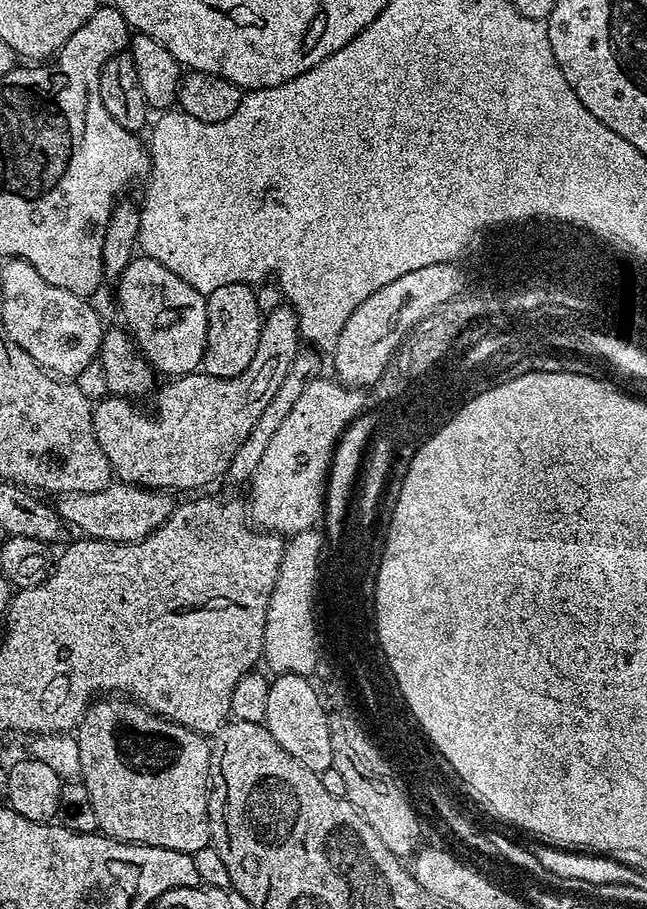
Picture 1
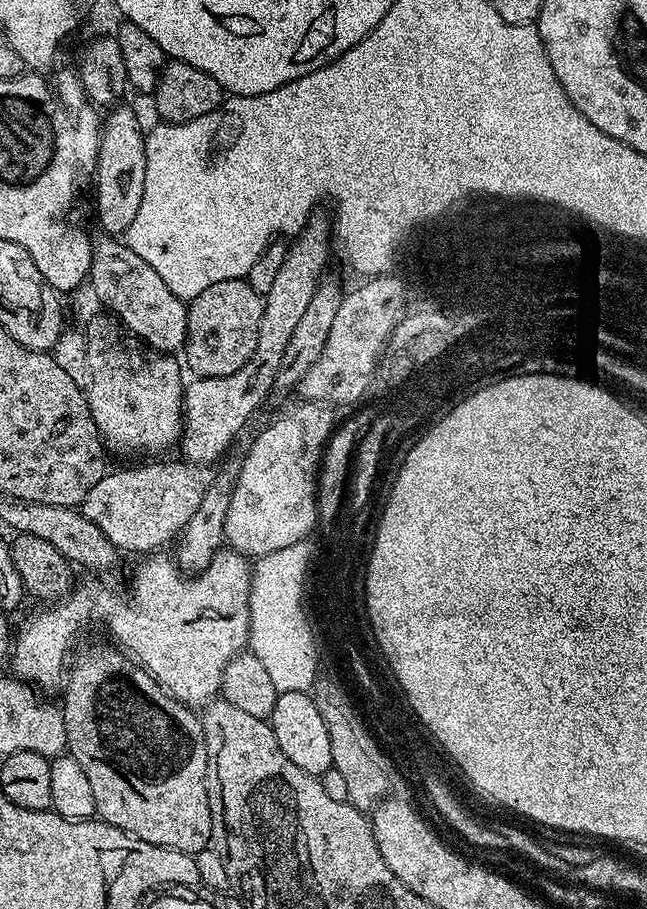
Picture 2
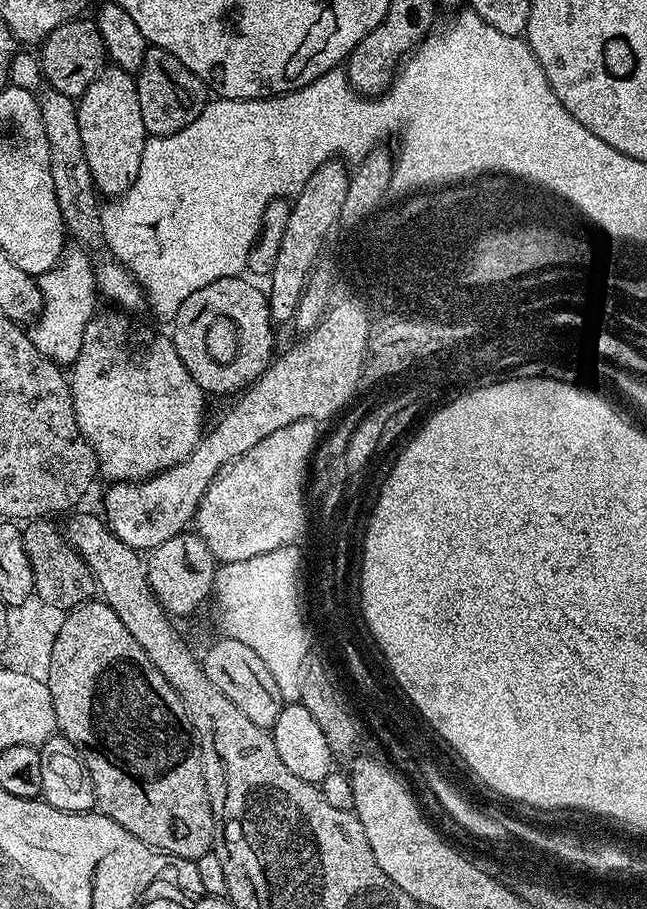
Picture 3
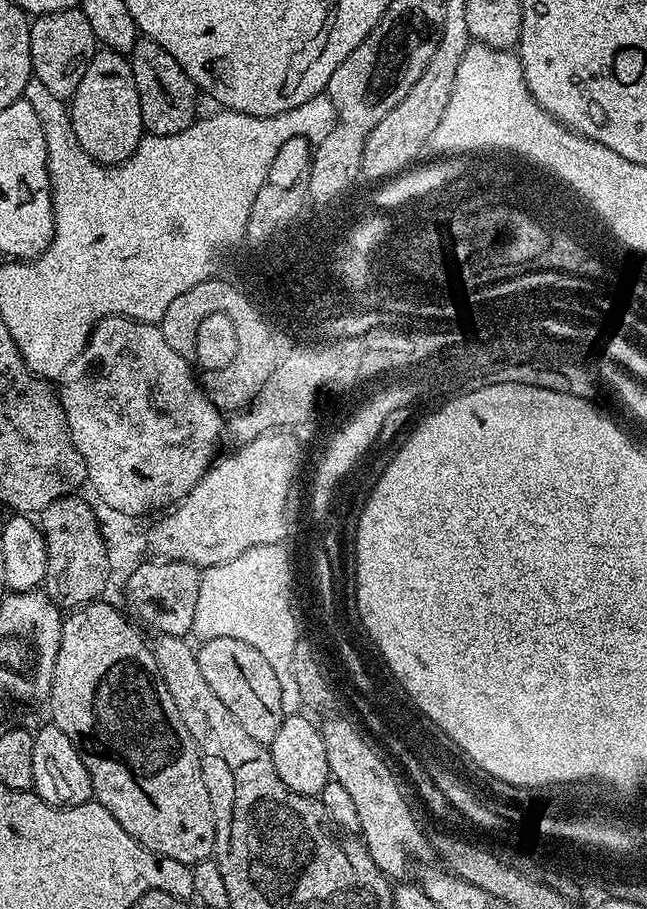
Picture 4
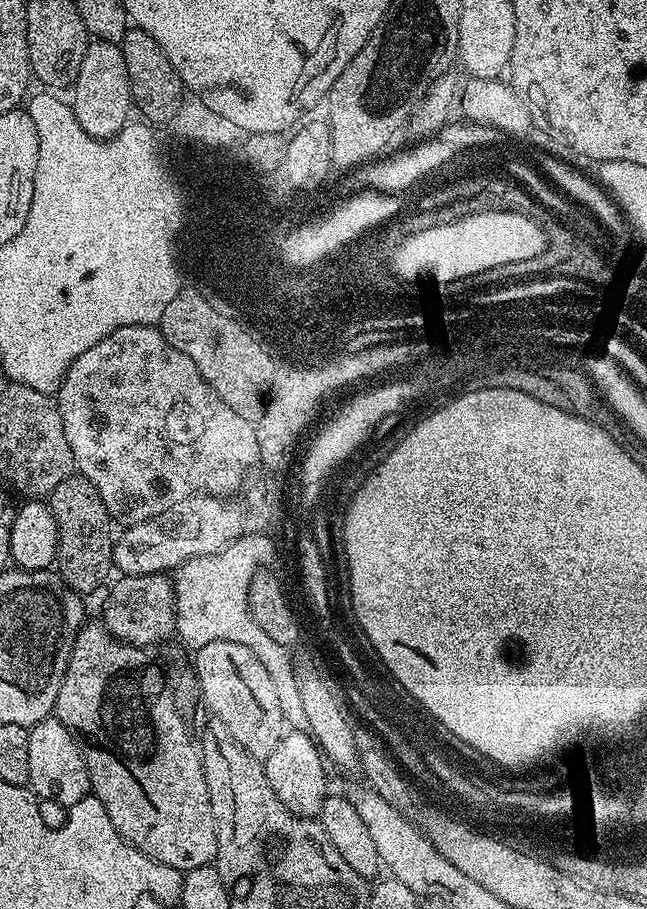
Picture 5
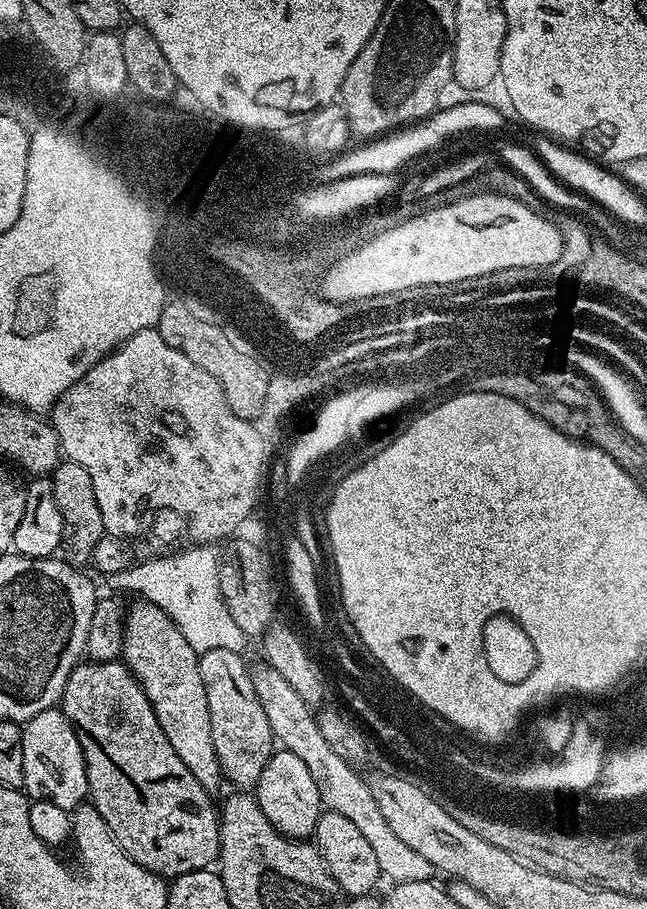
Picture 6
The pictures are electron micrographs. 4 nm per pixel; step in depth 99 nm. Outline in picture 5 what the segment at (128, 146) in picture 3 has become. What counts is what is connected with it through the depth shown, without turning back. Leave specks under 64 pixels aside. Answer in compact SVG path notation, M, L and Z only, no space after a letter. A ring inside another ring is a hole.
M105 40L89 43L82 65L72 83L74 94L70 97L72 112L78 118L78 126L86 130L95 140L110 140L125 124L129 123L128 108L133 107L129 74L126 72L125 58L119 47Z

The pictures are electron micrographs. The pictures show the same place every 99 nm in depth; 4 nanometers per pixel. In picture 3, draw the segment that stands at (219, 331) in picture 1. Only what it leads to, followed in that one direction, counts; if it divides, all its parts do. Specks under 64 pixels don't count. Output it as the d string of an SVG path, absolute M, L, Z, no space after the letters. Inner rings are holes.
M223 276L217 283L212 283L212 287L204 288L192 296L180 310L179 319L176 320L176 332L170 337L174 350L178 350L178 358L182 358L194 382L198 382L199 388L210 396L235 395L236 386L260 377L274 359L274 326L270 323L269 310L264 306L265 293L256 289L251 284L251 279L244 279L240 276ZM216 318L220 318L222 325L230 326L233 333L238 330L244 332L244 337L234 338L236 359L228 364L222 357L212 356L210 339L200 338L200 320L207 320L212 324Z

